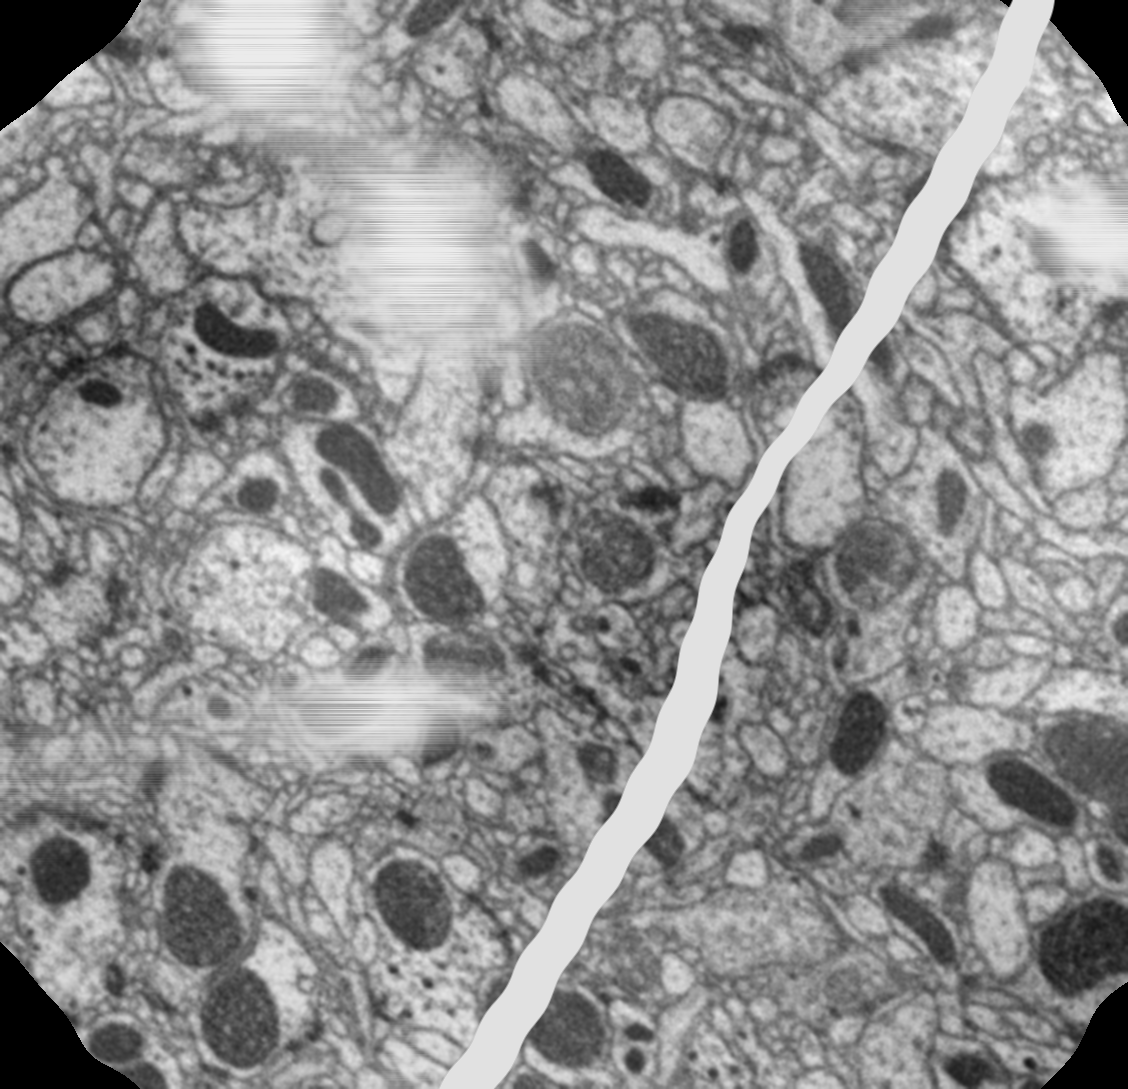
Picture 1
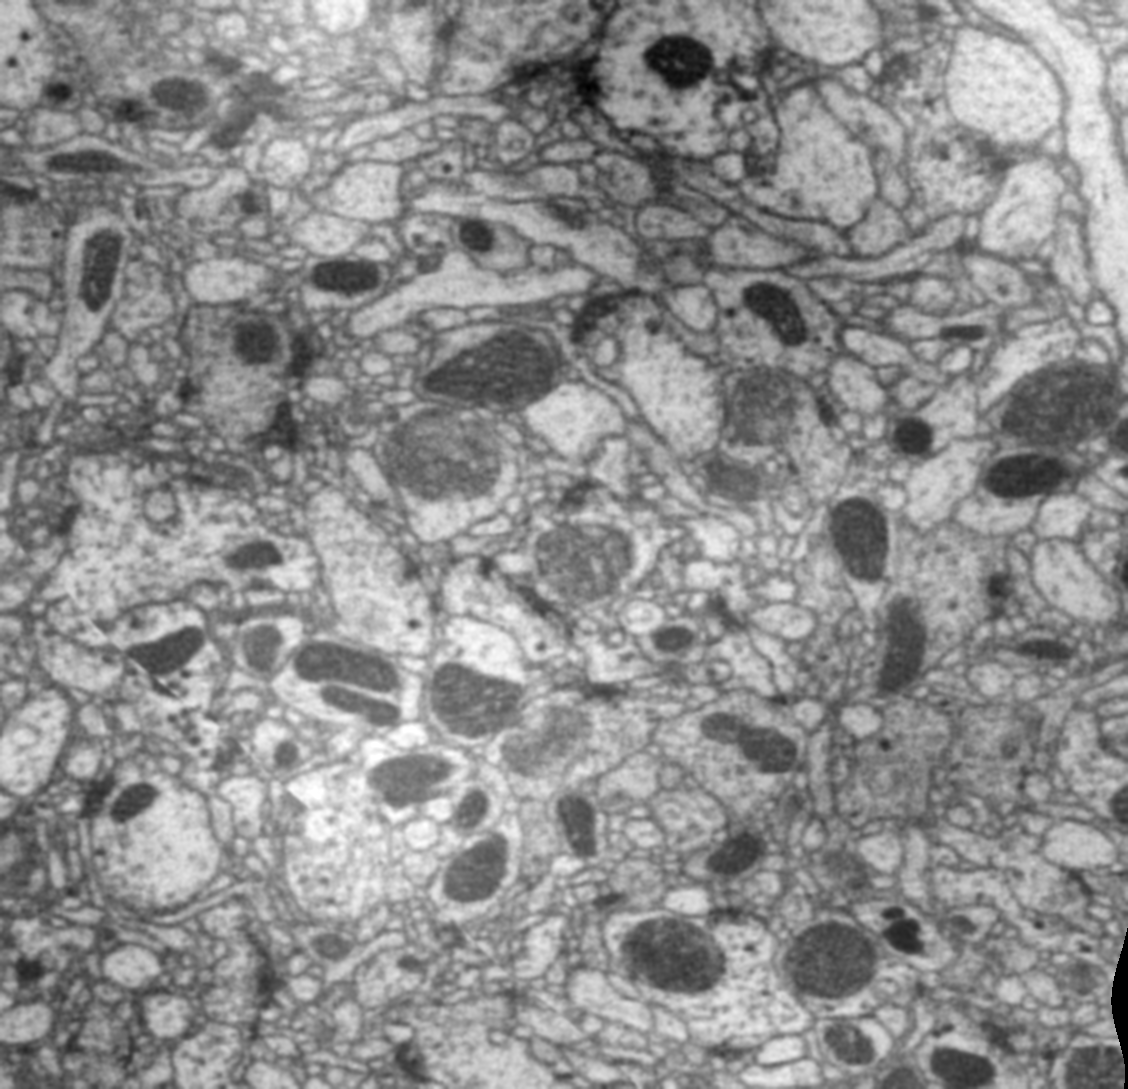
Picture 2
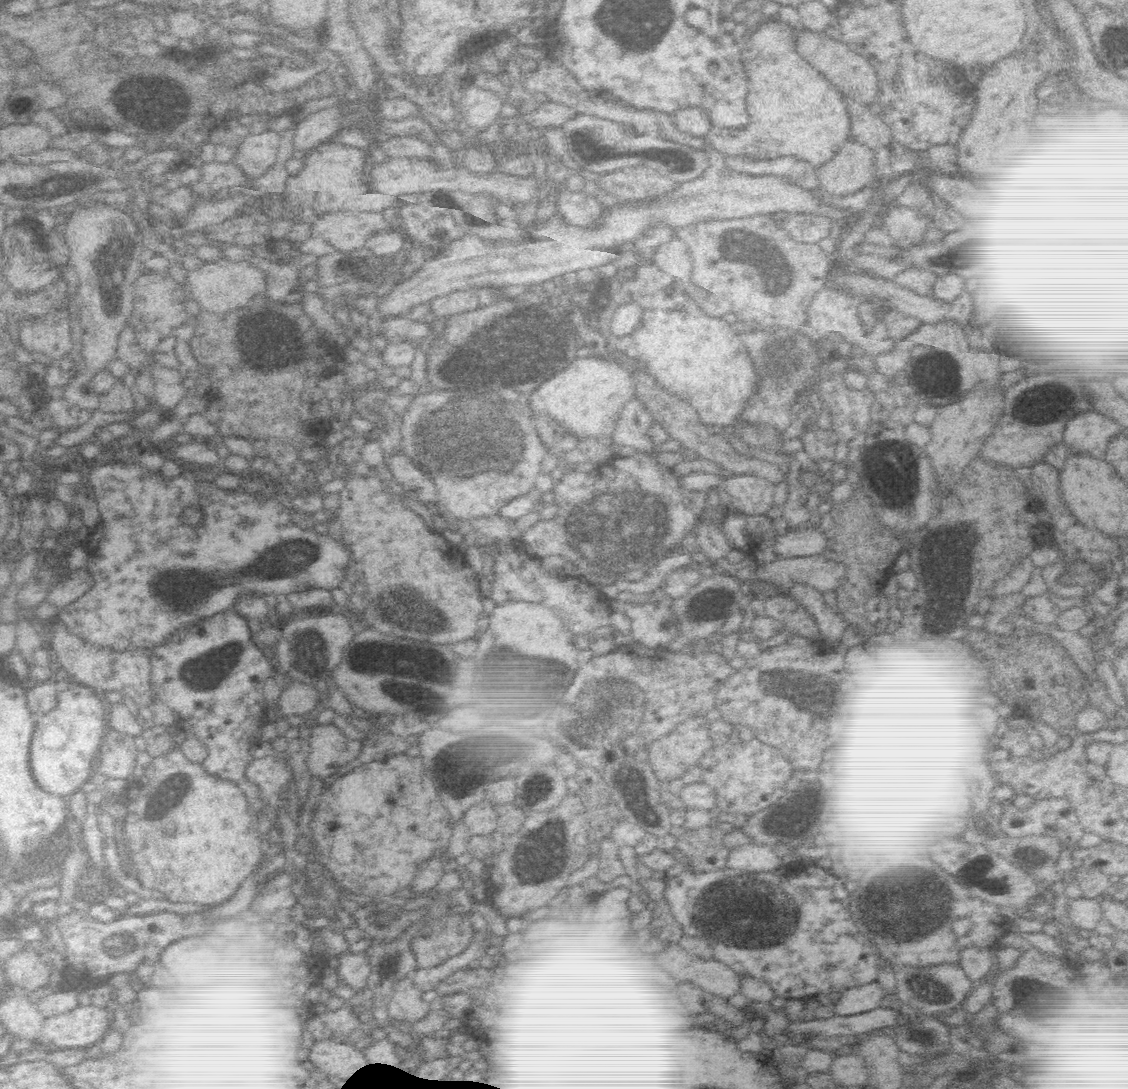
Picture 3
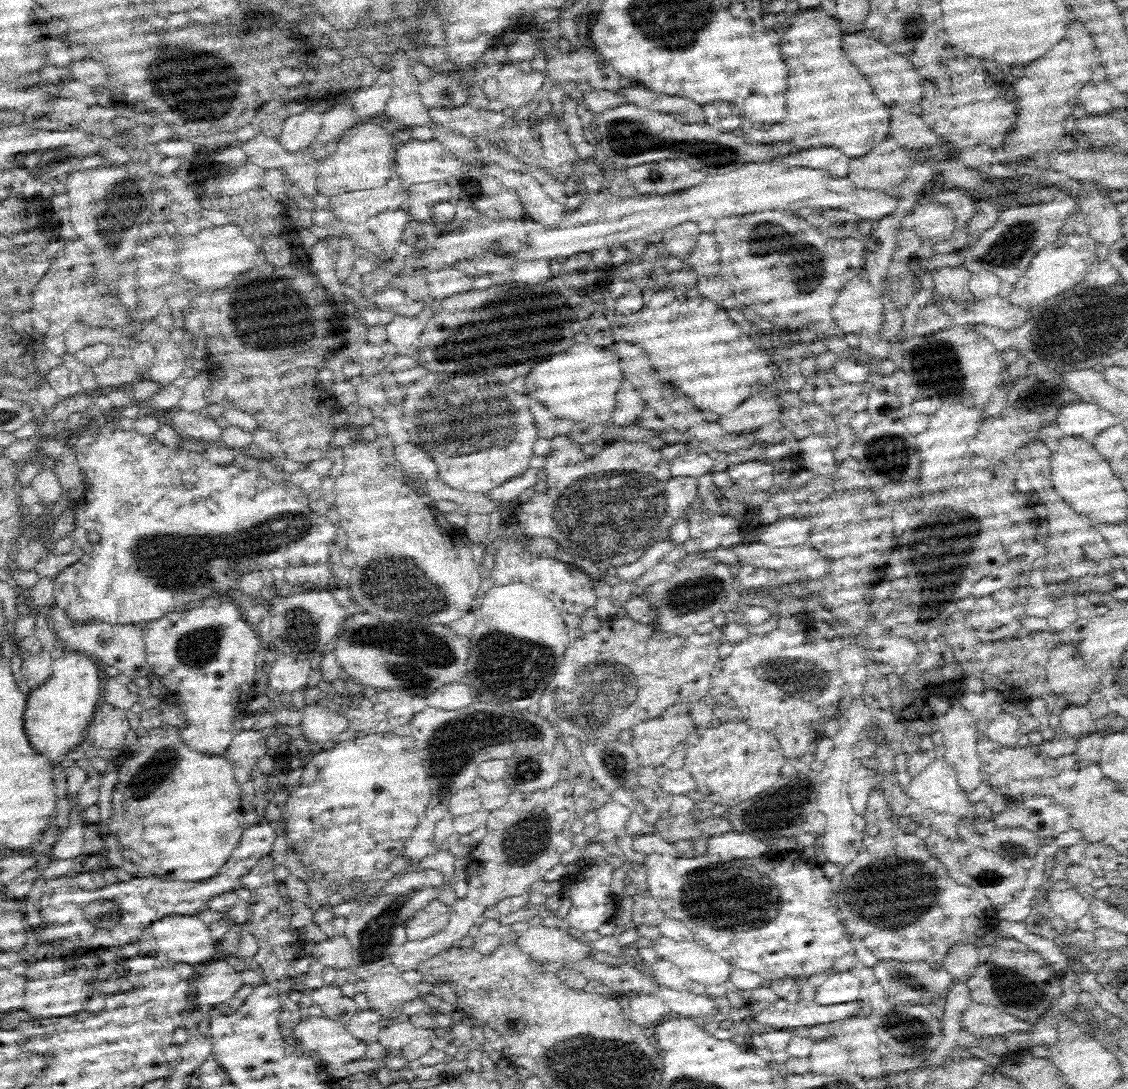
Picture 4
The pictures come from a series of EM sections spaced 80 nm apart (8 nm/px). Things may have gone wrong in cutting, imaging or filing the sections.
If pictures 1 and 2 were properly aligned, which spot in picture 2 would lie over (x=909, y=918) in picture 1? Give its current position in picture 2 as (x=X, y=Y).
(x=1017, y=650)

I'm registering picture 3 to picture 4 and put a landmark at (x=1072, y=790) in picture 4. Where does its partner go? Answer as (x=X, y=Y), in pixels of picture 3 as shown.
(x=1084, y=797)

